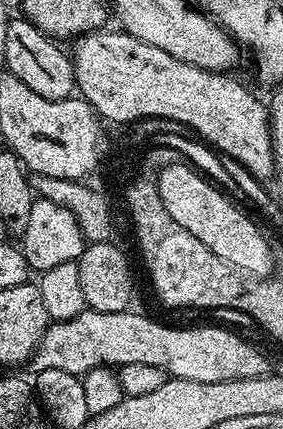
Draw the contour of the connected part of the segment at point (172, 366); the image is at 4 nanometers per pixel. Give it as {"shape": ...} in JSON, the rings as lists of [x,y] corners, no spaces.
{"shape":[[[85,309],[78,316],[74,316],[70,320],[65,322],[52,322],[47,328],[46,332],[42,336],[42,340],[38,344],[35,354],[30,359],[30,366],[33,366],[33,371],[39,372],[42,370],[57,370],[58,372],[70,372],[77,376],[83,376],[86,372],[90,372],[96,366],[106,366],[109,368],[119,368],[126,364],[150,364],[151,366],[157,366],[159,370],[163,370],[165,375],[174,378],[185,378],[192,381],[228,381],[235,378],[250,378],[258,377],[265,373],[266,367],[264,367],[264,358],[251,346],[248,342],[243,342],[236,334],[231,334],[228,330],[223,330],[220,326],[188,326],[183,330],[180,326],[163,326],[160,322],[155,322],[152,318],[147,318],[144,314],[132,314],[131,309],[123,310],[122,312],[98,312],[97,310]]]}

